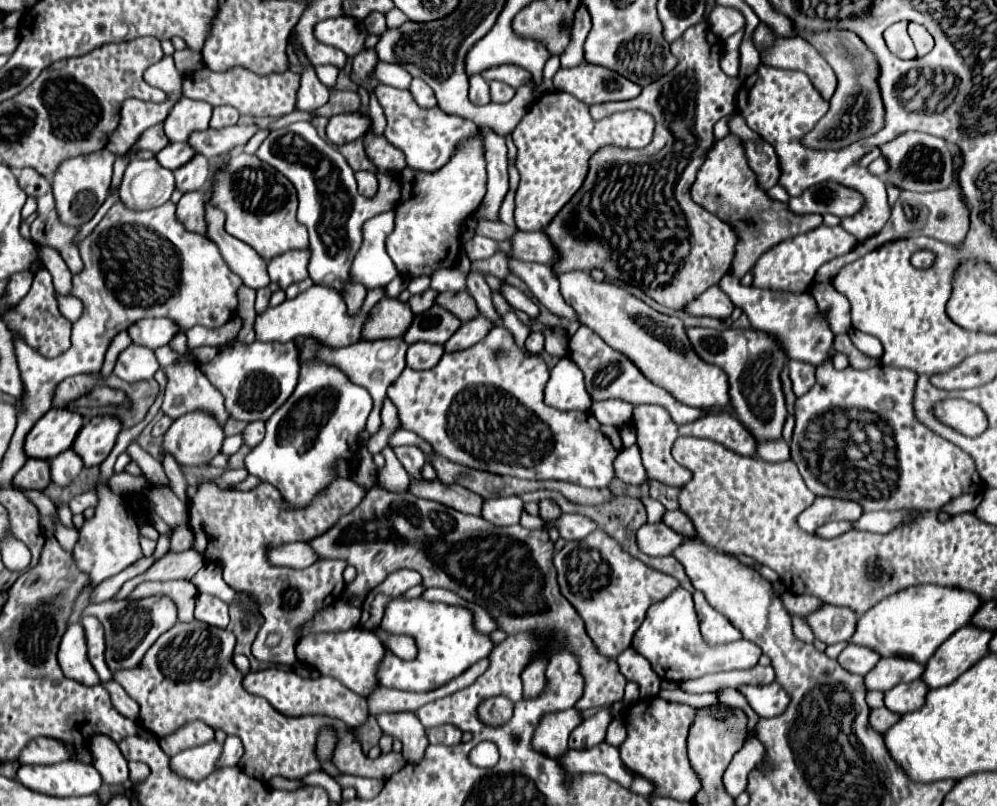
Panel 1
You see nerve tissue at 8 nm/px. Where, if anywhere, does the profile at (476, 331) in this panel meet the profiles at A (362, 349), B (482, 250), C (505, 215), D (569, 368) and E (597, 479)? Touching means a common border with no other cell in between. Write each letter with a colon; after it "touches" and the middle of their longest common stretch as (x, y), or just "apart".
A: apart
B: apart
C: apart
D: apart
E: touches (473, 344)

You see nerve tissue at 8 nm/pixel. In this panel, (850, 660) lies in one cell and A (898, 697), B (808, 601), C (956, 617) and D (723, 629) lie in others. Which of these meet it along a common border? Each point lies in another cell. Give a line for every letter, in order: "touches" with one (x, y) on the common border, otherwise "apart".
A: apart
B: apart
C: touches (867, 646)
D: apart

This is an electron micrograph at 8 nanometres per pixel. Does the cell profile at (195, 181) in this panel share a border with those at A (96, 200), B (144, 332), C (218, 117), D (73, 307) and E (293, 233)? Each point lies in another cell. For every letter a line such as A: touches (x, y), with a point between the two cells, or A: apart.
A: apart
B: apart
C: apart
D: apart
E: touches (209, 180)

